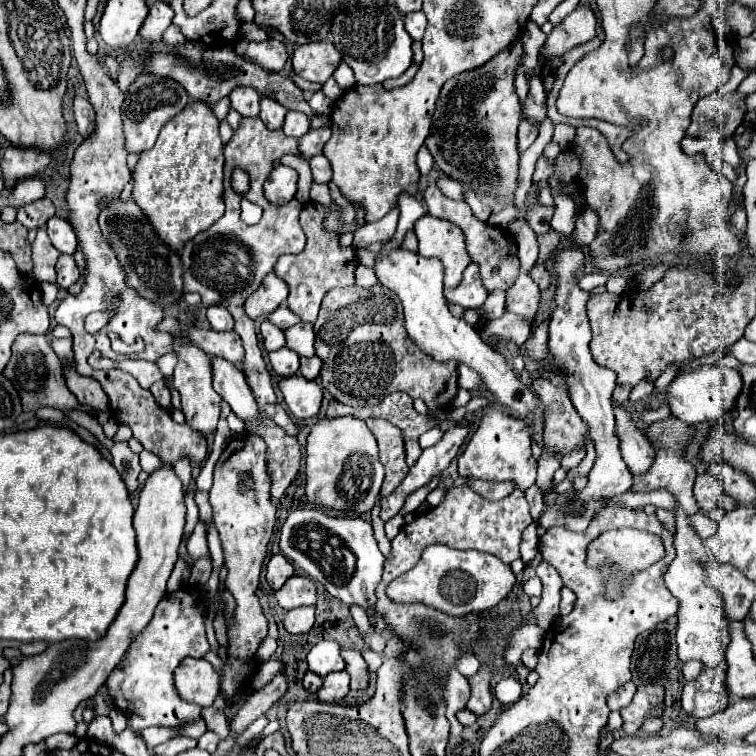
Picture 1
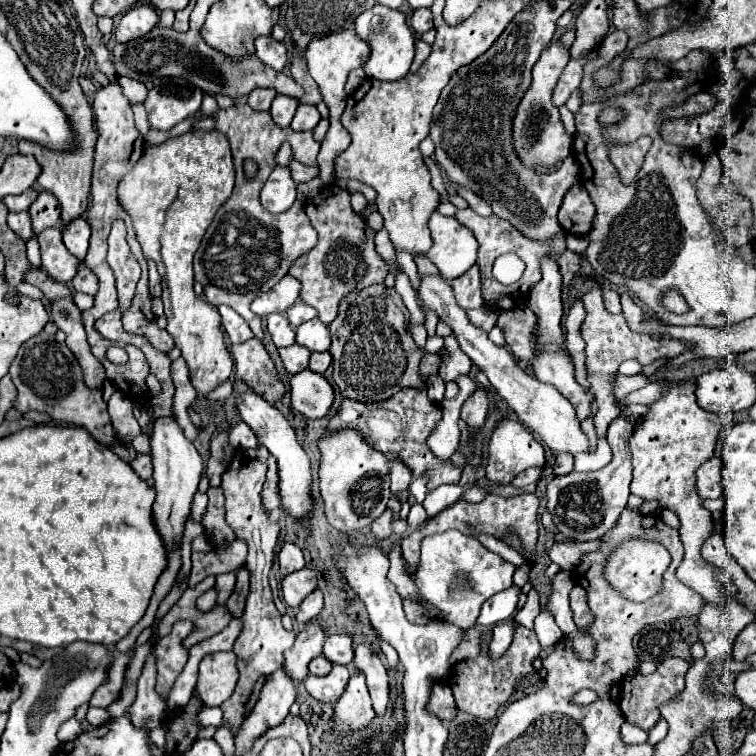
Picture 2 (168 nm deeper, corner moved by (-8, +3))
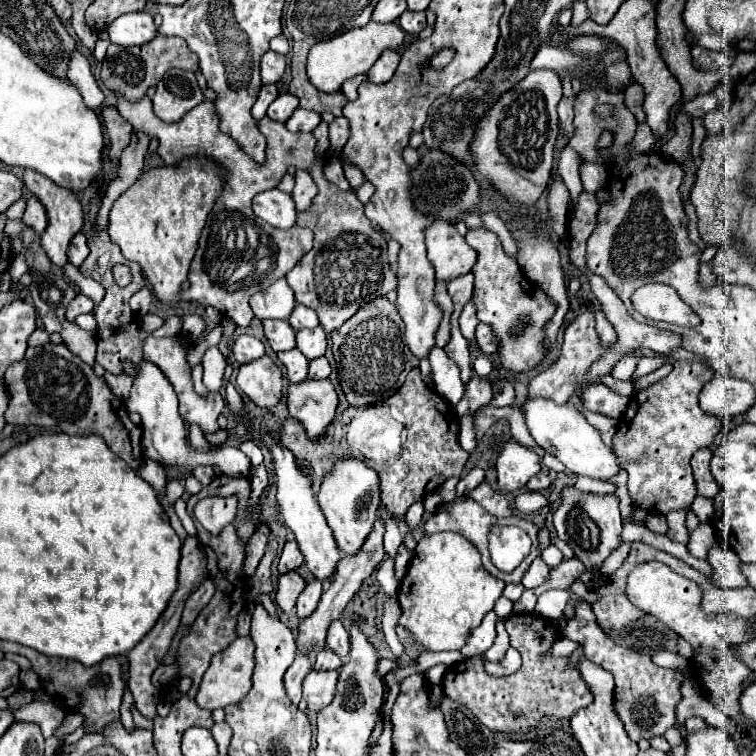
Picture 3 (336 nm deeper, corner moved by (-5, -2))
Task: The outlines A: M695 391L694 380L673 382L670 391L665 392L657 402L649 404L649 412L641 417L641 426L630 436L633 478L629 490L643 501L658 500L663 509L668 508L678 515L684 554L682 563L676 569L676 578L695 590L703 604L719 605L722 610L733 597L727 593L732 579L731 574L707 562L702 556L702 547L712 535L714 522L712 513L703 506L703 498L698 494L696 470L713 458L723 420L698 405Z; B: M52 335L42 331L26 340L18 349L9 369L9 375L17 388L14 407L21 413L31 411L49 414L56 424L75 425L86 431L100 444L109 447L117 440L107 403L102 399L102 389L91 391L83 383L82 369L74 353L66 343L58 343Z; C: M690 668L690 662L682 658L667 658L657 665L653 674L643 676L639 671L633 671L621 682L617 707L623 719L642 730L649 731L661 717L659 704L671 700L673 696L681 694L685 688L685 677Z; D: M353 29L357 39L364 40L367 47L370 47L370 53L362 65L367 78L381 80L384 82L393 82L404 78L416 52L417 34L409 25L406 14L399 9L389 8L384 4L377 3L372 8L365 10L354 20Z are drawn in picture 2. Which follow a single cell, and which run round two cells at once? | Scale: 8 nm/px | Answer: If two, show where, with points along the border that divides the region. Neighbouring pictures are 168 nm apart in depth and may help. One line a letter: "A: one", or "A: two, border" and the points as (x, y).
A: one
B: one
C: one
D: one

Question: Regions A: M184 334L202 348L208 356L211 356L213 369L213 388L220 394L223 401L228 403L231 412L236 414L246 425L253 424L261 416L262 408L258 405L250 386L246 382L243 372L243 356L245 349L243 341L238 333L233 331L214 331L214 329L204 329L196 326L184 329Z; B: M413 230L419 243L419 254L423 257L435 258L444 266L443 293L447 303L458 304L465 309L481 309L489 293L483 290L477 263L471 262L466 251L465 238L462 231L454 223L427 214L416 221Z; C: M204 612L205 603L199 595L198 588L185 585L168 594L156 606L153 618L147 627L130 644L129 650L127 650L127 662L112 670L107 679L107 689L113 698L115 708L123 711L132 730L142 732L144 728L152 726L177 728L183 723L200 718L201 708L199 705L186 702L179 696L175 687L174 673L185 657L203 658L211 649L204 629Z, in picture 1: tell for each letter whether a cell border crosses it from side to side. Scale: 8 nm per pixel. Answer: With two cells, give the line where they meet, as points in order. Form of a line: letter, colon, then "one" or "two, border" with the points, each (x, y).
A: two, border (211, 358), (220, 356), (242, 370)
B: two, border (470, 261), (462, 271), (462, 278), (459, 283), (456, 286), (444, 289)
C: one

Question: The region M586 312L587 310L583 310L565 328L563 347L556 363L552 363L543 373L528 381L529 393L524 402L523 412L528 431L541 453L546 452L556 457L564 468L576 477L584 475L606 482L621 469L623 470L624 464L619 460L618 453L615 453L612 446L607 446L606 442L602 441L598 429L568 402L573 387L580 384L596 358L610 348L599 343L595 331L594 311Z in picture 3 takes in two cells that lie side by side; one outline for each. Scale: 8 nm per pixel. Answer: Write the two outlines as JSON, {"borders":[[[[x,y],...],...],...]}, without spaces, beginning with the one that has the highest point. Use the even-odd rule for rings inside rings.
{"borders":[[[[583,310],[583,312],[565,328],[563,347],[556,363],[552,363],[543,373],[539,373],[537,377],[535,376],[528,381],[529,393],[527,393],[526,401],[536,398],[545,398],[557,402],[558,404],[568,403],[570,395],[572,395],[573,392],[573,387],[580,384],[584,378],[584,374],[587,374],[588,369],[595,363],[596,358],[604,353],[606,349],[610,348],[610,346],[602,346],[599,343],[599,338],[595,331],[594,311],[590,310],[590,313],[586,312],[587,310]]],[[[536,398],[524,402],[523,412],[528,431],[536,441],[539,451],[556,457],[574,476],[584,475],[606,482],[624,469],[618,453],[615,453],[612,446],[607,446],[606,442],[602,441],[598,429],[569,402],[558,404],[545,398]]]]}

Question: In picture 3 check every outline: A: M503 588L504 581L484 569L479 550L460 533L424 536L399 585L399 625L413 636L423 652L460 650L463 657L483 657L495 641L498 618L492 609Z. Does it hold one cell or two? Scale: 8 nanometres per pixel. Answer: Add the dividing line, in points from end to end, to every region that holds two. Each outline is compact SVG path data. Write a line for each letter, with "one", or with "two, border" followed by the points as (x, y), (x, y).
A: two, border (491, 611), (480, 620), (470, 633), (466, 643), (459, 649)

